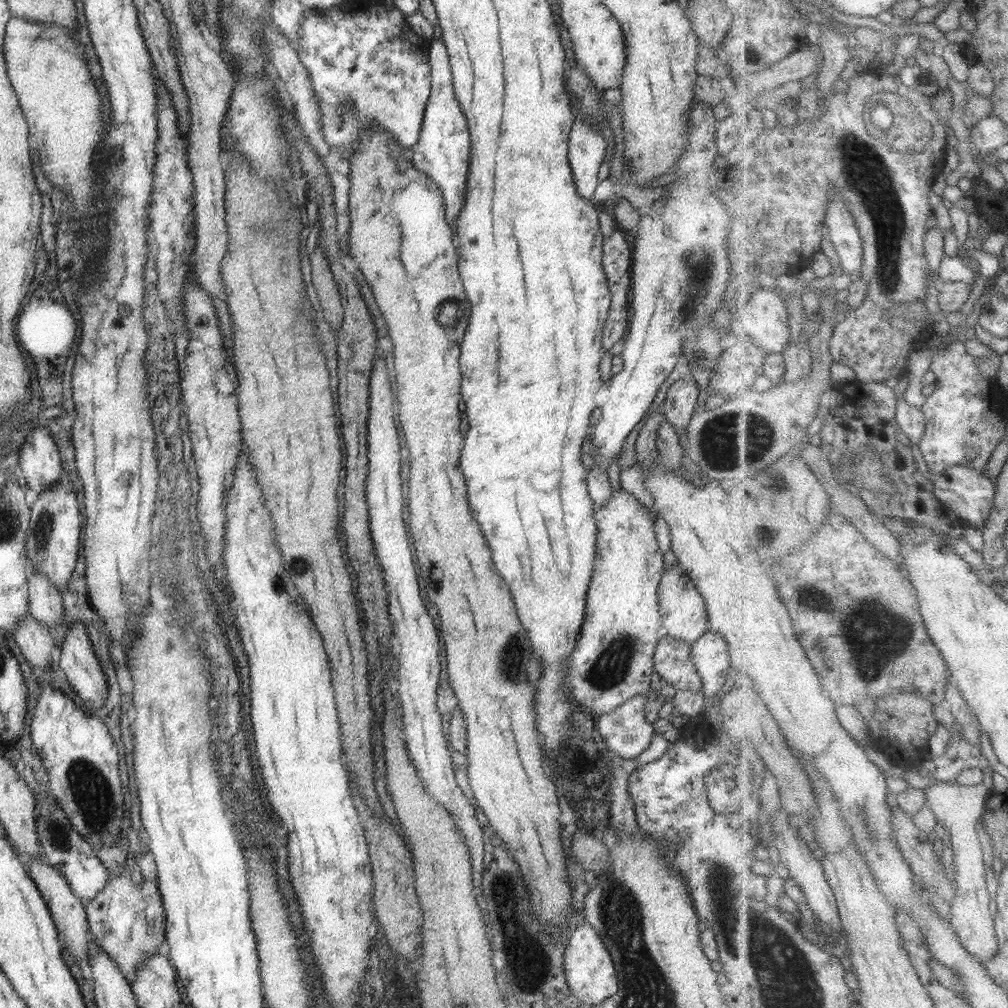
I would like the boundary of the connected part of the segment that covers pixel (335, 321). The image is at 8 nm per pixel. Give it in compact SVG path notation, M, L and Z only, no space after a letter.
M317 245L314 252L309 254L309 262L312 286L317 290L324 317L333 327L339 327L343 319L341 296L322 247Z

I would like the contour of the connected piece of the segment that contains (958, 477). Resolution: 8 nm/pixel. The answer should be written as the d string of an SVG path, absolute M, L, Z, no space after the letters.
M951 467L941 475L934 475L935 493L955 514L969 521L974 527L985 529L995 510L998 477L992 480L985 470L969 467Z

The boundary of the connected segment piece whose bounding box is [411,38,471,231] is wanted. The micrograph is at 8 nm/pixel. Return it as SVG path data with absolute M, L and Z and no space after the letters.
M433 38L430 40L428 54L431 65L431 93L423 112L418 142L411 146L414 152L411 162L416 170L424 172L440 190L444 200L448 226L455 231L455 218L464 208L470 164L471 136L466 115L462 112L454 94L446 45L441 40Z

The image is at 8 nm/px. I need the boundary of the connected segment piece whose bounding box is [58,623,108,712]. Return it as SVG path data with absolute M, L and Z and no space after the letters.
M74 623L60 648L58 669L66 675L84 705L98 711L106 700L108 684L84 625Z

